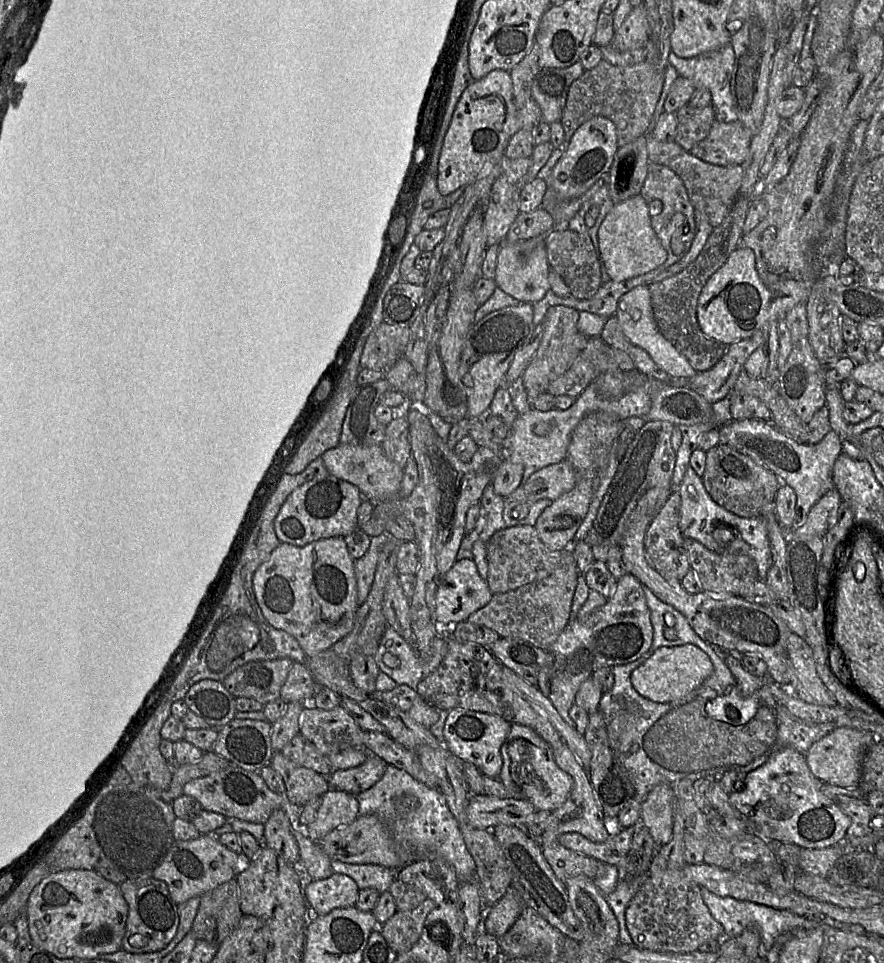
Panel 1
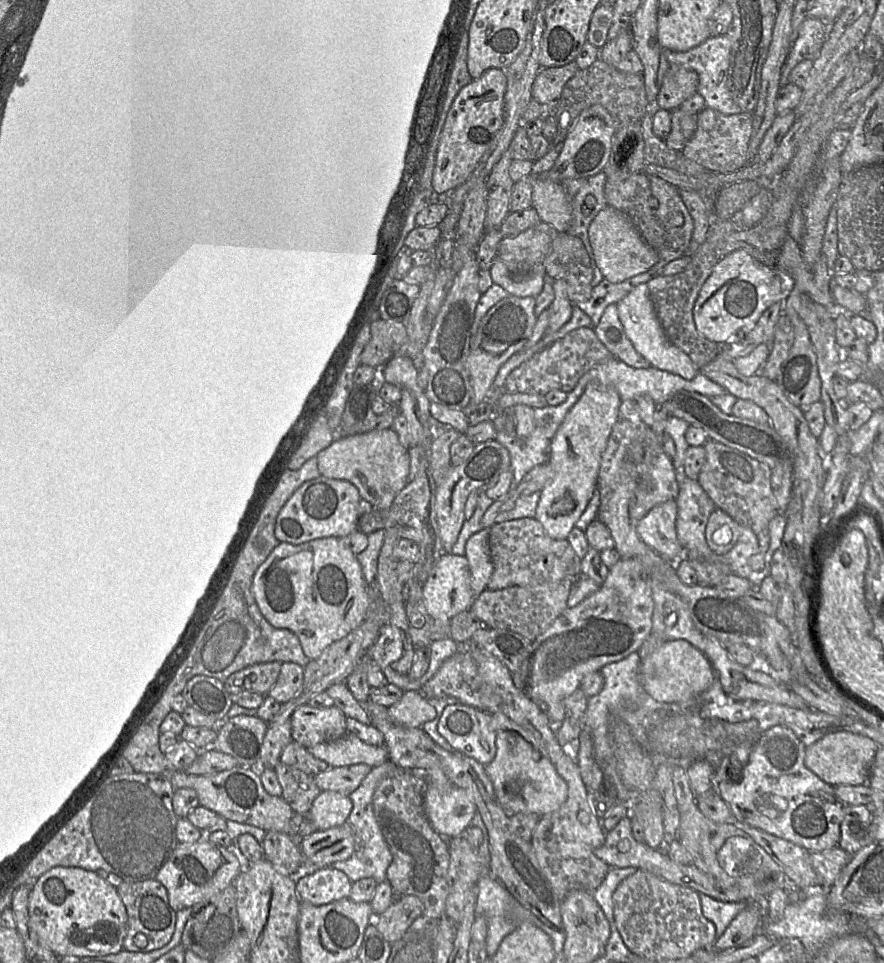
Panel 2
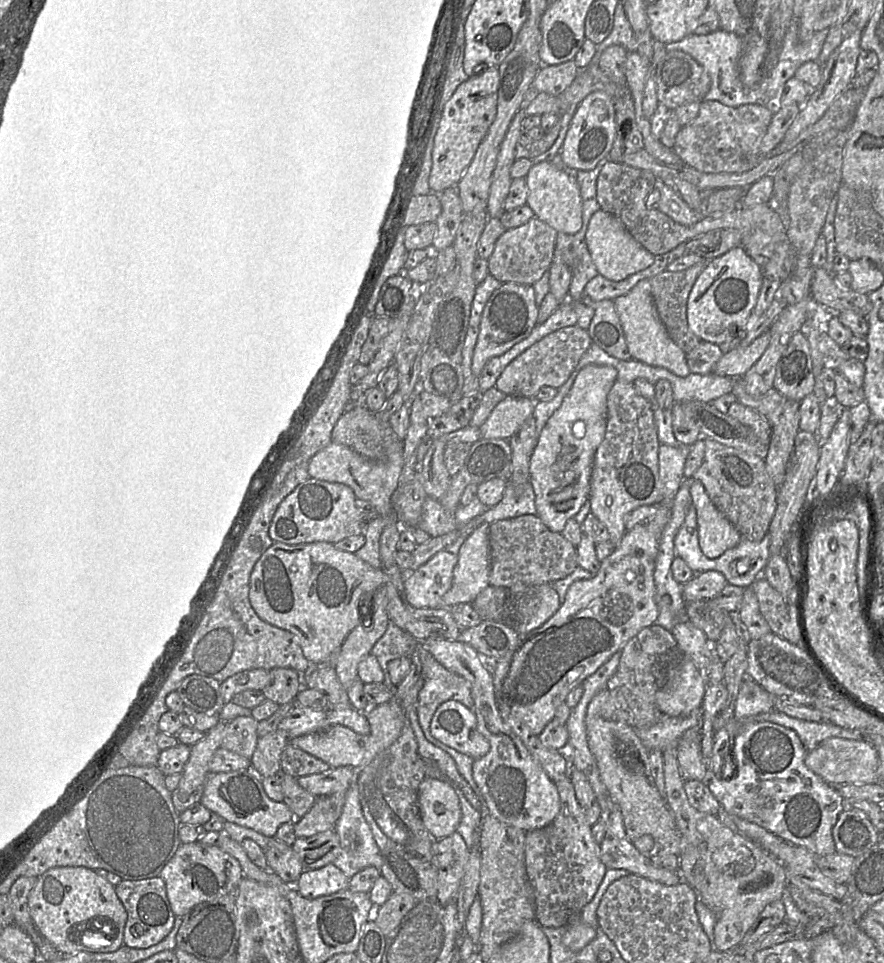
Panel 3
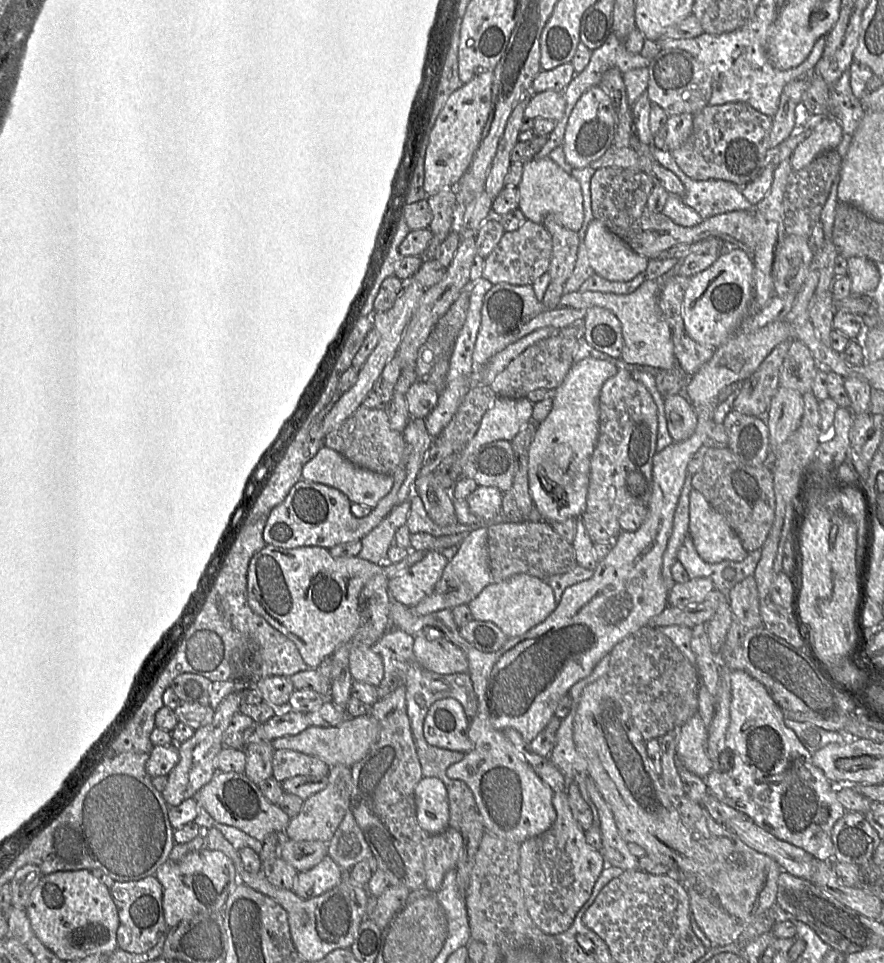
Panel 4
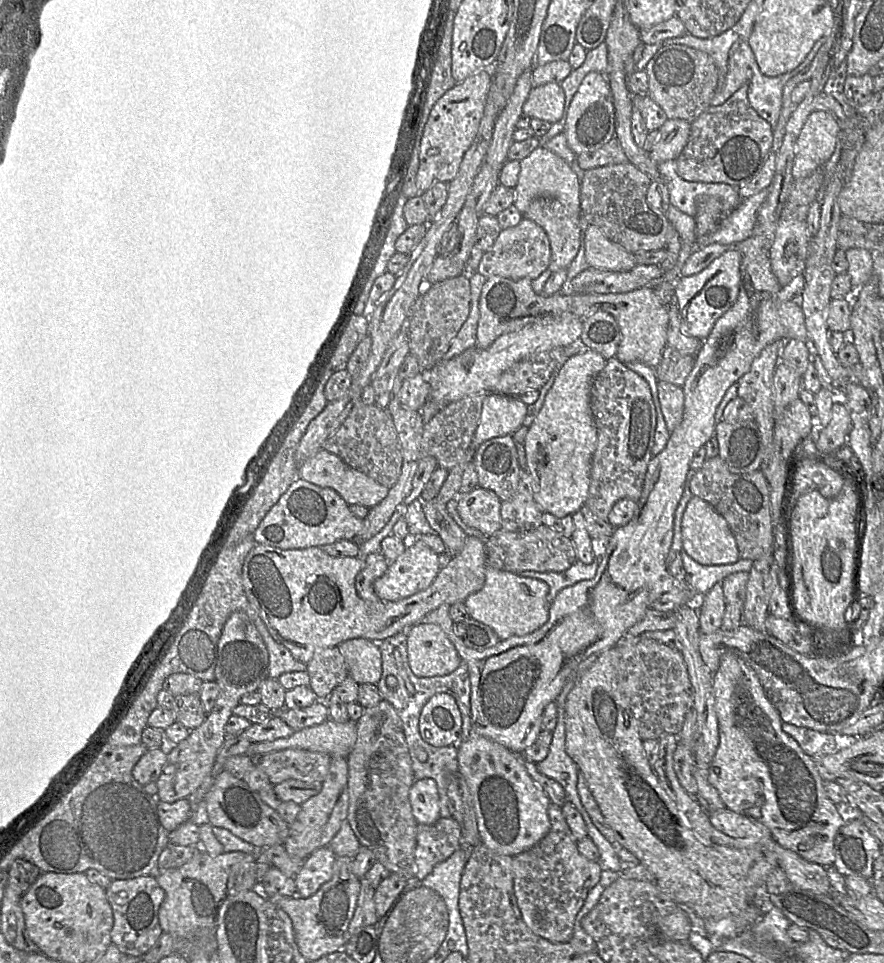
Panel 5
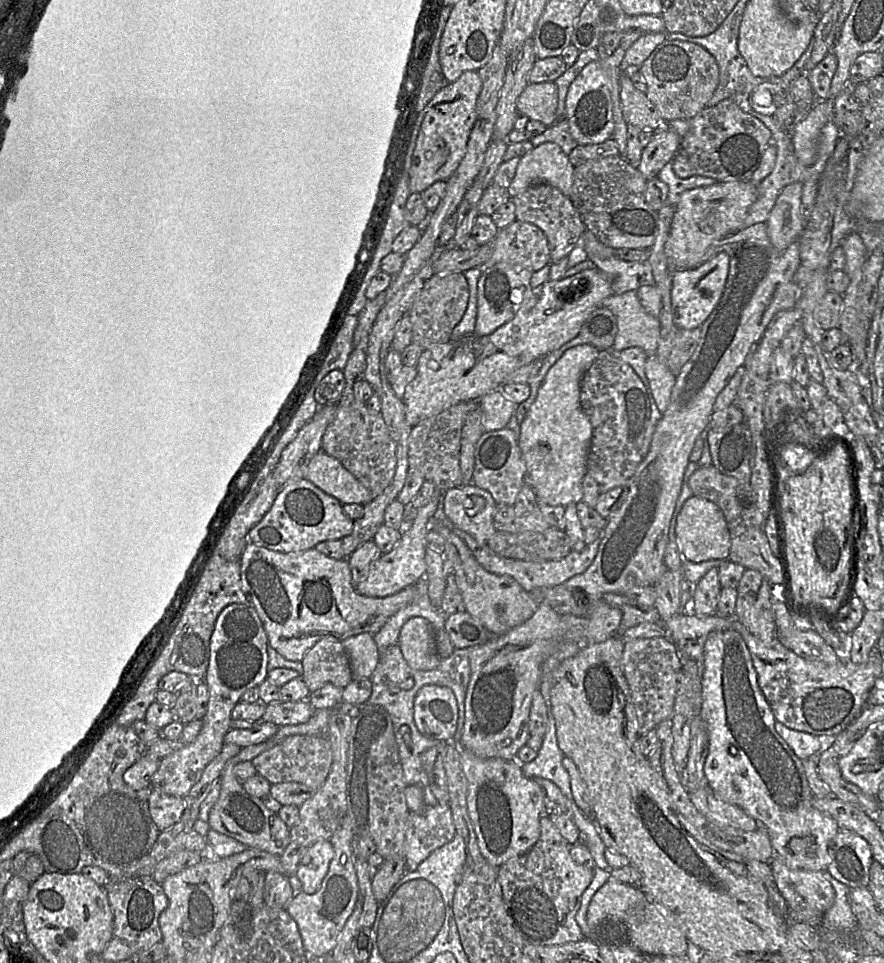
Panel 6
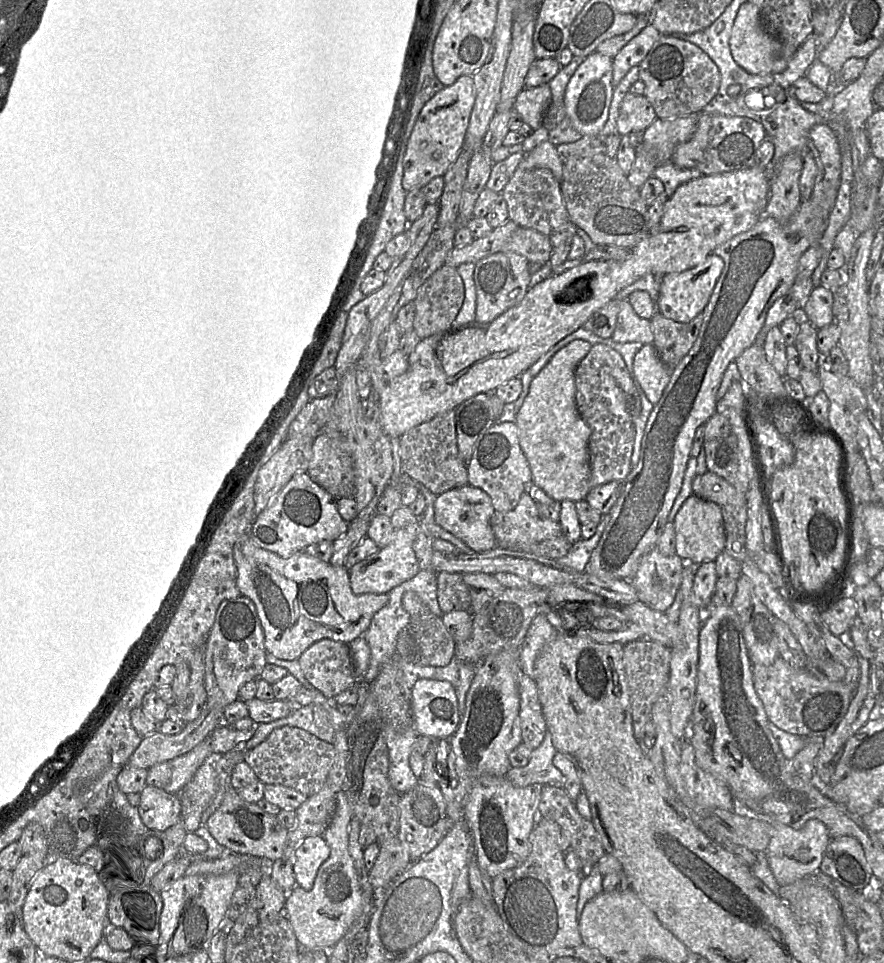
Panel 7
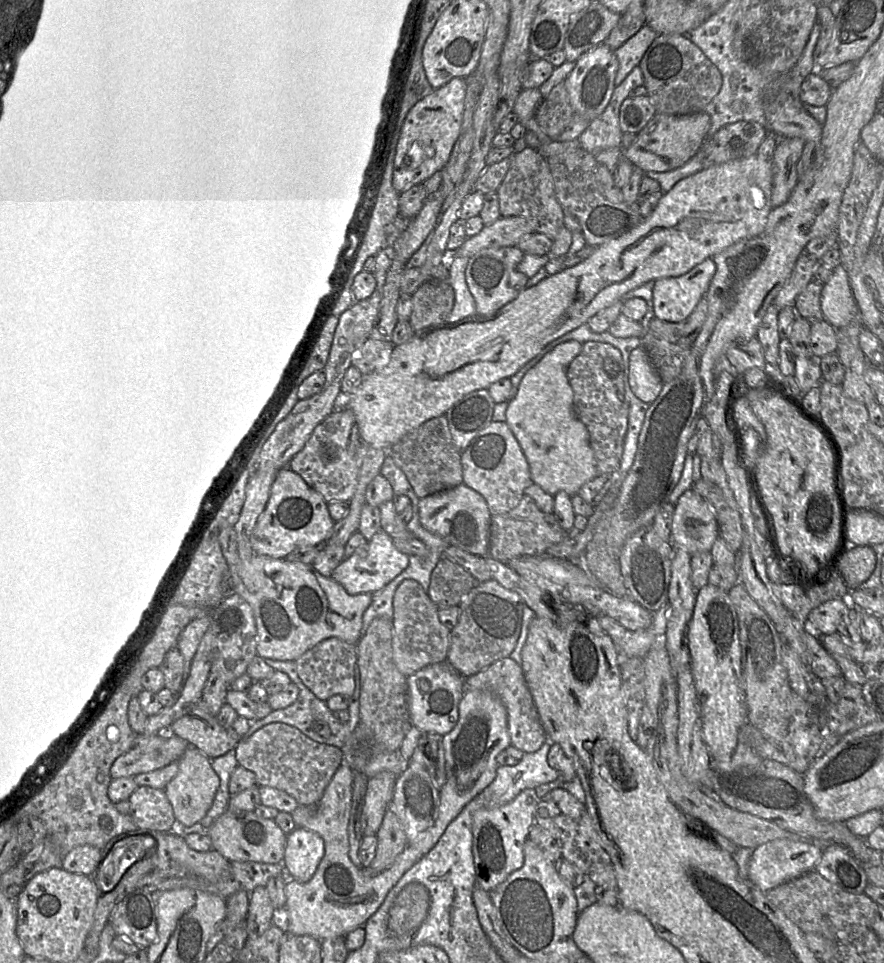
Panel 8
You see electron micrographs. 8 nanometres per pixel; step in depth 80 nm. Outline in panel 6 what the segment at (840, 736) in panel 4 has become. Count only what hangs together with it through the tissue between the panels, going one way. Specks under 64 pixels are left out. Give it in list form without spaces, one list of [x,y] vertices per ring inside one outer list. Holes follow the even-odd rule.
[[[780,722],[775,723],[775,730],[802,760],[815,753],[820,754],[827,750],[836,737],[835,735],[815,736],[810,733],[790,729]]]

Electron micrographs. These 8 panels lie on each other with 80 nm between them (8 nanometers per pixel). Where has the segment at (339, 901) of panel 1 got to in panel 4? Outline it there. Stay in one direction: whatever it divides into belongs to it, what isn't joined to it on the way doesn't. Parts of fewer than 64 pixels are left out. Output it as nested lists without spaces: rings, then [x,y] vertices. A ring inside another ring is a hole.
[[[327,855],[312,869],[298,873],[294,892],[302,899],[317,897],[338,886],[342,872],[339,865]]]

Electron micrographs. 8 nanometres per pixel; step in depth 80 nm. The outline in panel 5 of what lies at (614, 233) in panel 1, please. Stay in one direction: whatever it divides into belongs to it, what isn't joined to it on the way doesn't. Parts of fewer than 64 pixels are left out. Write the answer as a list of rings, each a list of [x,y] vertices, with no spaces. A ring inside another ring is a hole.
[[[589,225],[585,234],[585,253],[591,267],[610,271],[629,271],[637,265],[634,253],[609,240],[595,225]]]

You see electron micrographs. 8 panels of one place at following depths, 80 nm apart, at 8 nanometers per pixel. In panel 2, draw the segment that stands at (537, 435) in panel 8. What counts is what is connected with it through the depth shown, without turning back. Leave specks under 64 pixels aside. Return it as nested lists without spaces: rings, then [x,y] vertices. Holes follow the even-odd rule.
[[[590,381],[558,427],[547,463],[552,469],[551,477],[540,493],[535,515],[550,538],[566,540],[594,495],[601,458],[617,421],[620,403],[612,386]]]

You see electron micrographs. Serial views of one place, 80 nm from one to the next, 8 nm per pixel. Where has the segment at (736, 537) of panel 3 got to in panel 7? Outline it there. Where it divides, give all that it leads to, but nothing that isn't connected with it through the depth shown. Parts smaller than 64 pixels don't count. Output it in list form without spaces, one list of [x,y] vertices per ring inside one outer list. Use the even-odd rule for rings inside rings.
[[[691,495],[677,512],[673,528],[675,533],[675,554],[685,563],[702,564],[714,561],[725,551],[726,533],[721,509],[713,502]]]

